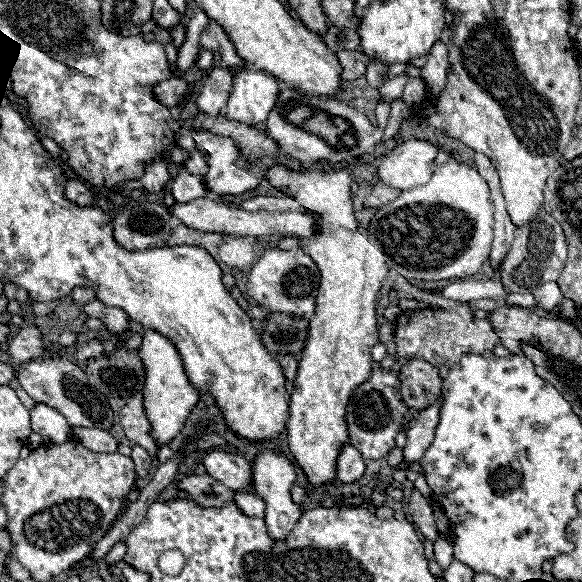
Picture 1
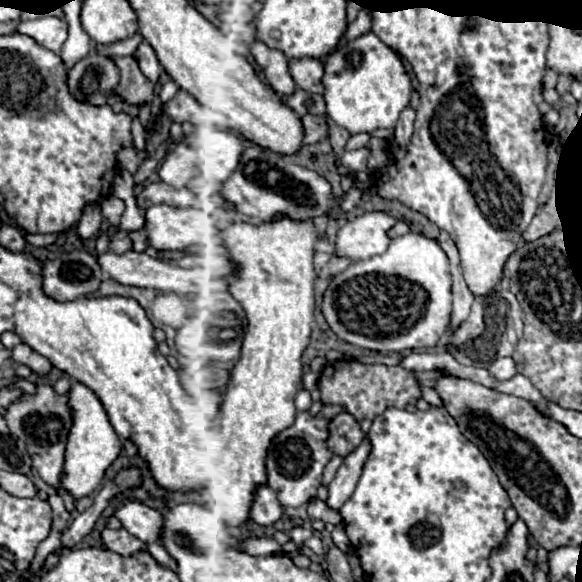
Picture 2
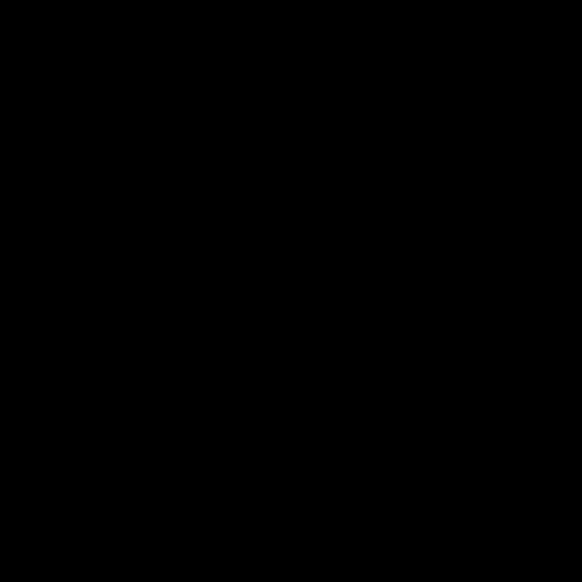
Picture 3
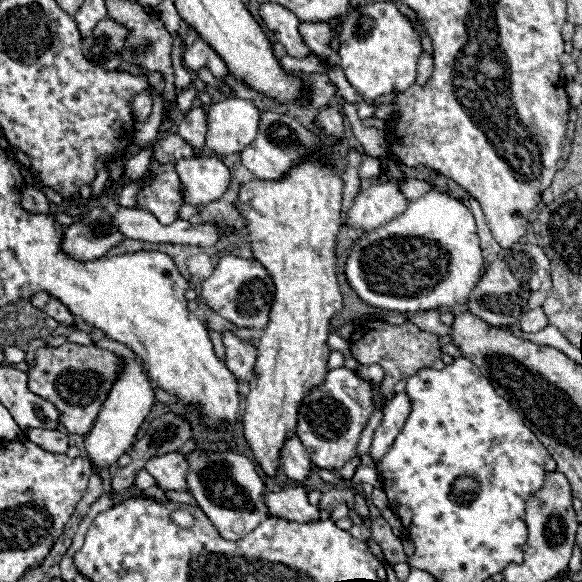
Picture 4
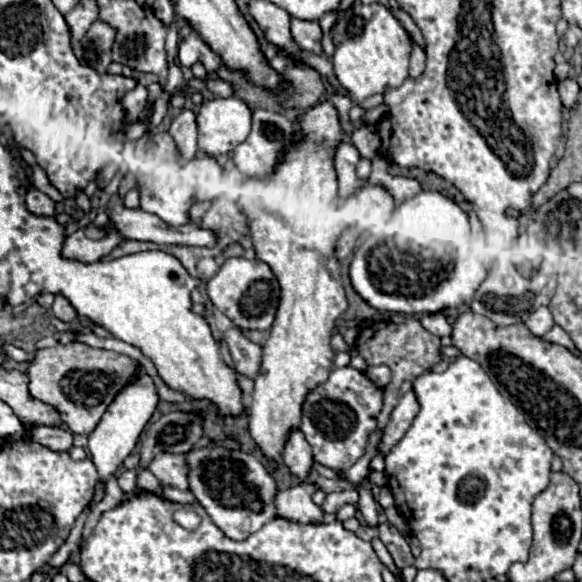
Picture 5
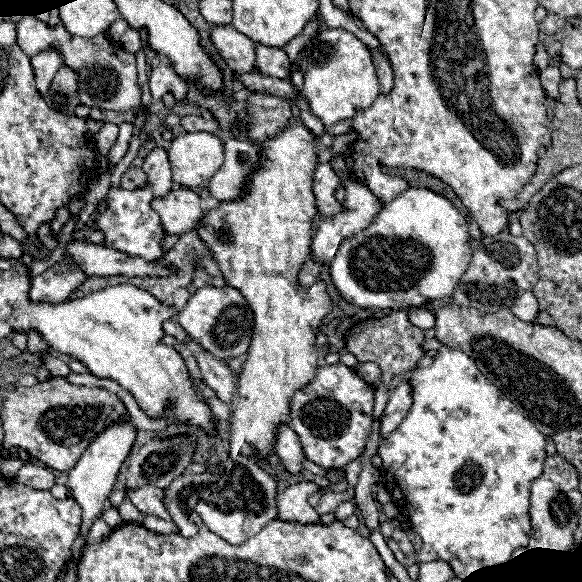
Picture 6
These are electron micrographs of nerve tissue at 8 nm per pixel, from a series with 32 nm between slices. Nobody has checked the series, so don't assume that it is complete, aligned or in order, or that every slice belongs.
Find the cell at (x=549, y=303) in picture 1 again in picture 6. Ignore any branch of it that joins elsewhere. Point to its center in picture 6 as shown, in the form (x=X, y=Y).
(x=526, y=308)

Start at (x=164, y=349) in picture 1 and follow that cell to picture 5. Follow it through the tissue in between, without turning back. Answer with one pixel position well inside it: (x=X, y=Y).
(x=114, y=439)

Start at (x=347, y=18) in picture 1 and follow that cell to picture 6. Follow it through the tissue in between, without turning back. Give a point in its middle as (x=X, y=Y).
(x=275, y=62)

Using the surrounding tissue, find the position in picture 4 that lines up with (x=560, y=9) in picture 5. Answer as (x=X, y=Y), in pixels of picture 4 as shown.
(x=566, y=10)

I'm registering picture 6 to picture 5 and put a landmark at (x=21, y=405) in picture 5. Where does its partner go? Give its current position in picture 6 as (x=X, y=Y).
(x=2, y=448)

